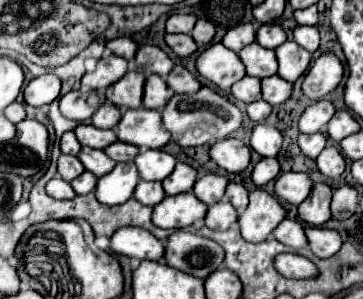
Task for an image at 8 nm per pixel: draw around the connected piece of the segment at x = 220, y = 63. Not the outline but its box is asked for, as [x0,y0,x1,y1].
[196,42,246,90]

